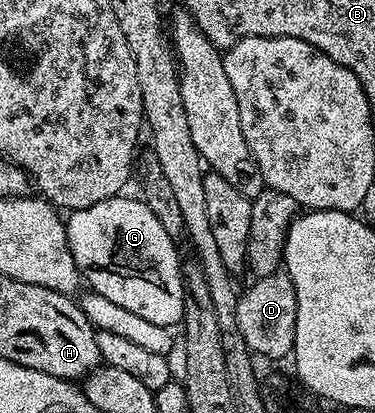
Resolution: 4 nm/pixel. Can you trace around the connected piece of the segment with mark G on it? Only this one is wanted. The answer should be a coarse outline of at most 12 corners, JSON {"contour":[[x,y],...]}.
{"contour":[[141,198],[69,212],[74,264],[152,325],[186,314],[175,240]]}

